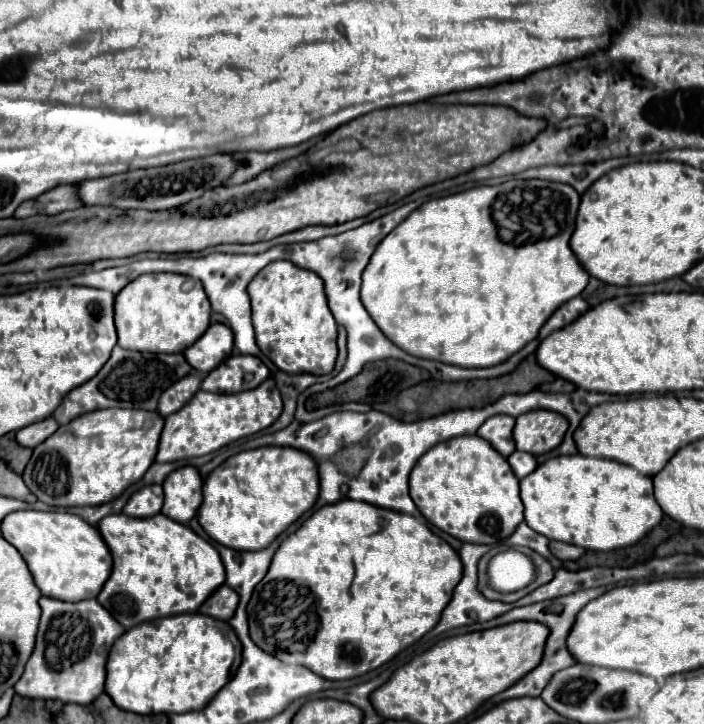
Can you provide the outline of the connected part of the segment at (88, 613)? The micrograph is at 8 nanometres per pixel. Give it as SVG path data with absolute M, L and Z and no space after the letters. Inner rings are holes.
M42 596L40 608L42 618L36 634L36 648L24 668L22 678L14 686L16 694L26 698L90 704L104 692L104 666L108 652L114 640L124 634L124 626L120 626L96 600L62 602Z

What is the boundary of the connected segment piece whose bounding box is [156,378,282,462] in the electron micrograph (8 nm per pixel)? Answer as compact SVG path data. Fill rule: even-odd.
M272 378L264 380L254 390L244 390L238 394L212 394L198 390L182 410L174 412L172 416L166 416L156 462L176 462L216 452L218 448L238 438L268 428L270 424L276 422L280 412L282 412L282 398Z

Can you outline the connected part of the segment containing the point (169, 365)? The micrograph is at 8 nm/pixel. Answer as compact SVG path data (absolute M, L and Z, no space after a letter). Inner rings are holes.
M114 346L104 368L82 386L74 388L66 394L64 402L54 410L54 418L58 424L68 424L80 414L100 410L100 408L136 408L136 410L156 410L160 394L176 384L180 378L188 376L192 366L188 366L182 354L148 354L148 352L132 352L120 346Z

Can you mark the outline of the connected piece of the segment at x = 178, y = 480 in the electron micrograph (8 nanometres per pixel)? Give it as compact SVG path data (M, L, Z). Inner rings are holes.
M182 466L164 480L162 514L176 522L190 522L202 504L202 478L198 468Z

